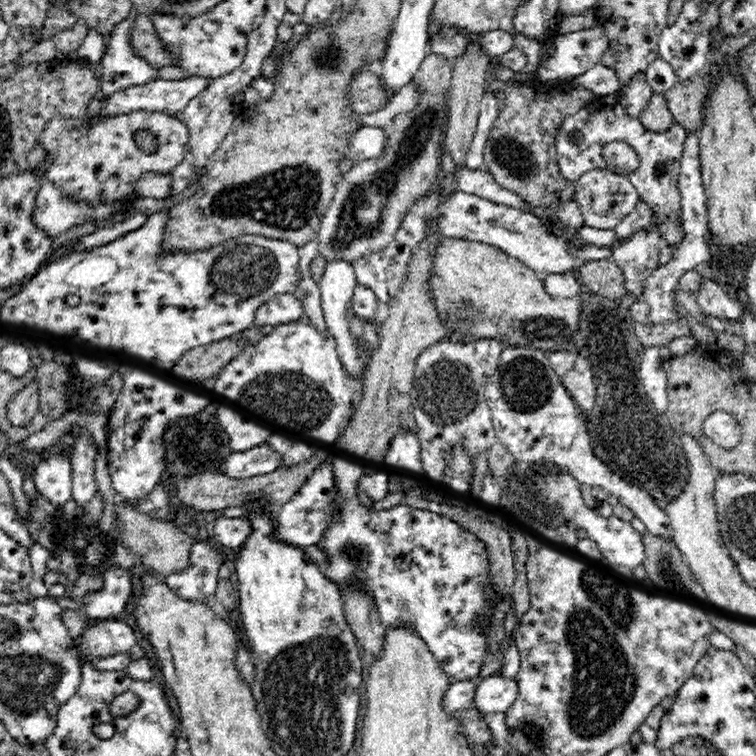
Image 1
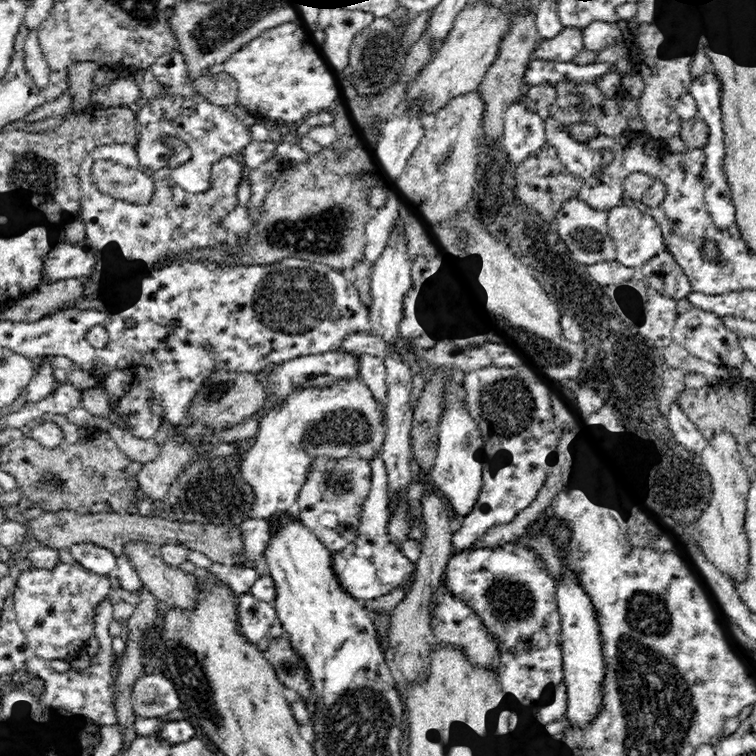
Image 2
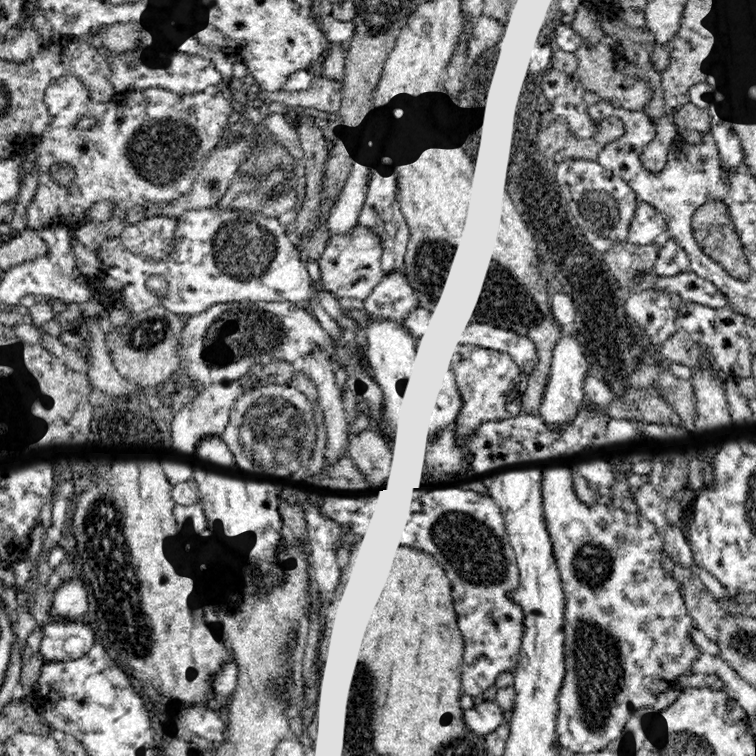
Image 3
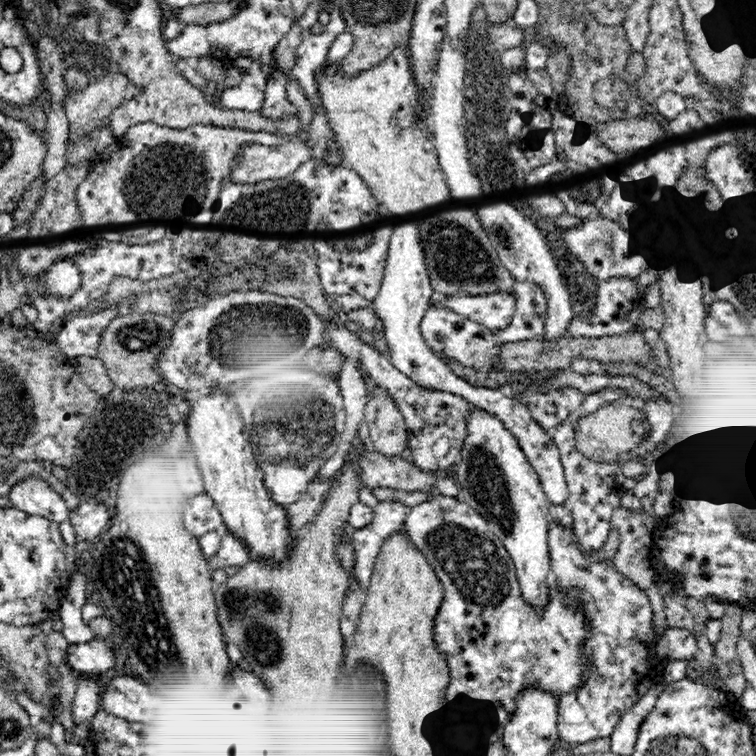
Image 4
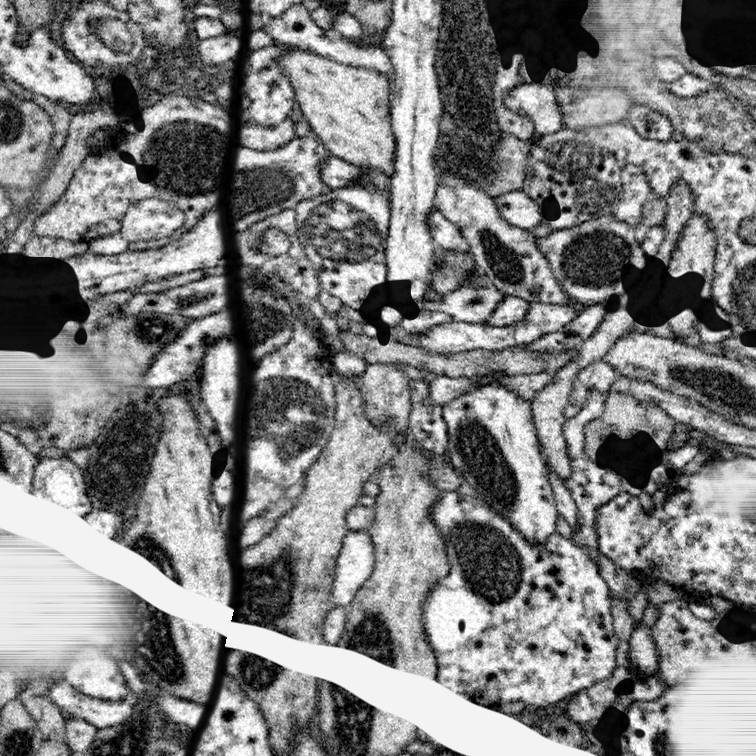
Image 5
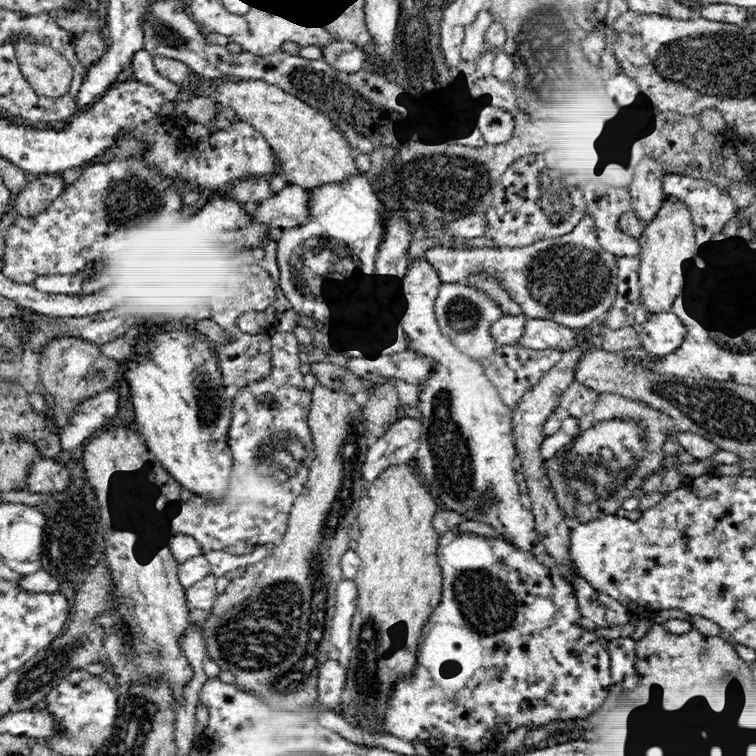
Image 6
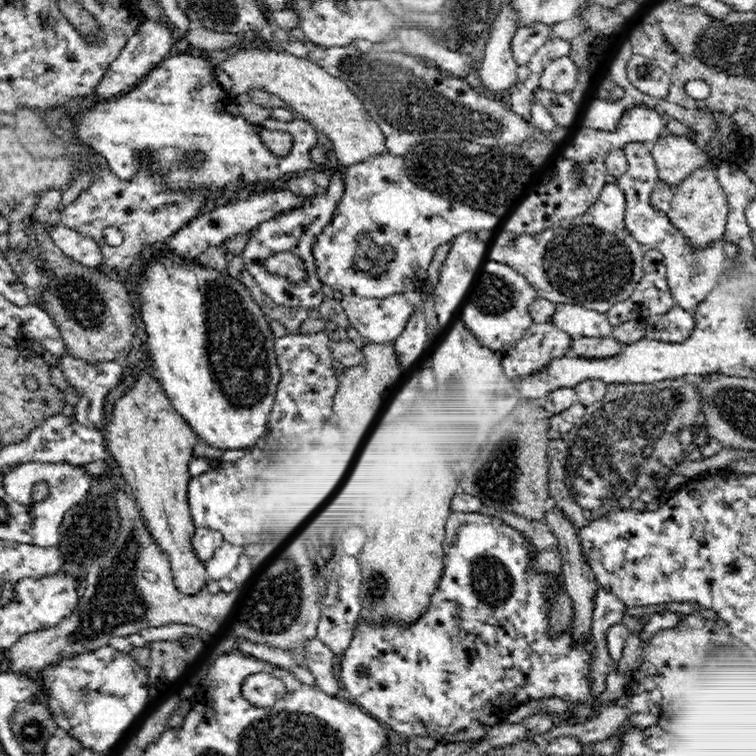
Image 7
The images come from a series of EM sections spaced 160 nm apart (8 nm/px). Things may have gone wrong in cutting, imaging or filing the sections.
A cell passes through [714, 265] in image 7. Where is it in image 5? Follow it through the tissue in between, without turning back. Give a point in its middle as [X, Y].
[629, 206]

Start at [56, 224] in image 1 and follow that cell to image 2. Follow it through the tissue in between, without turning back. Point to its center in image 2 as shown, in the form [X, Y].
[77, 259]

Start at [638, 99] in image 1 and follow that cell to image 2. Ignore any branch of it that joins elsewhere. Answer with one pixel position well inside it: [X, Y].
[683, 216]

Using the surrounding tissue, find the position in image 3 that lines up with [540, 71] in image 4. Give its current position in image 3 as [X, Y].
[574, 62]

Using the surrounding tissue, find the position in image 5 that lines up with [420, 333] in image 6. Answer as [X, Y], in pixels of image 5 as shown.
[441, 307]

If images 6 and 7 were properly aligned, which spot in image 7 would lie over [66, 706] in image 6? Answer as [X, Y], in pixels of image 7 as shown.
[88, 680]

